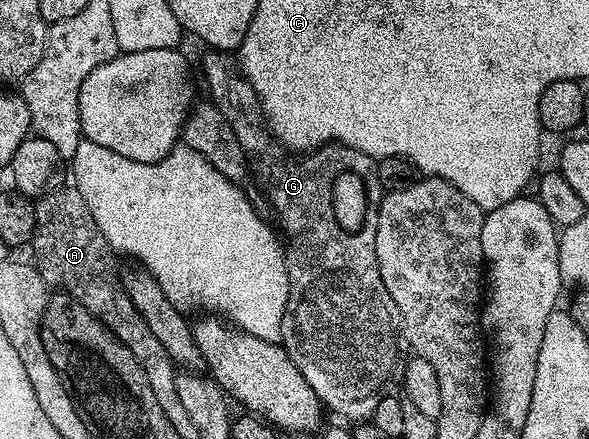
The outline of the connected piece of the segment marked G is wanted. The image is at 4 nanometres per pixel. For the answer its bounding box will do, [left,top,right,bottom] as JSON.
[202,51,402,419]

